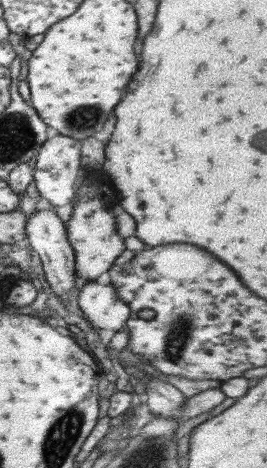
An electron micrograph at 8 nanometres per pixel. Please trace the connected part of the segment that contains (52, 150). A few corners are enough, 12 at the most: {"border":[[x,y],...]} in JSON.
{"border":[[83,142],[42,144],[33,180],[46,204],[74,201]]}

